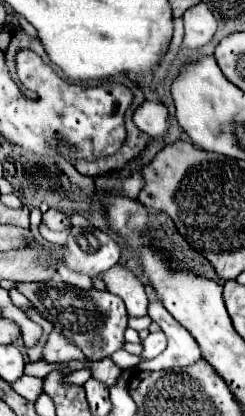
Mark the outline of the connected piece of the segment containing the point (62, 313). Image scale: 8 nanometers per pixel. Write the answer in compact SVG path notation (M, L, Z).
M48 280L48 282L16 282L18 292L22 292L32 306L54 324L54 328L74 342L88 360L102 360L124 346L124 330L128 328L128 314L124 308L122 298L100 292L100 290L80 290L72 284L62 280Z

